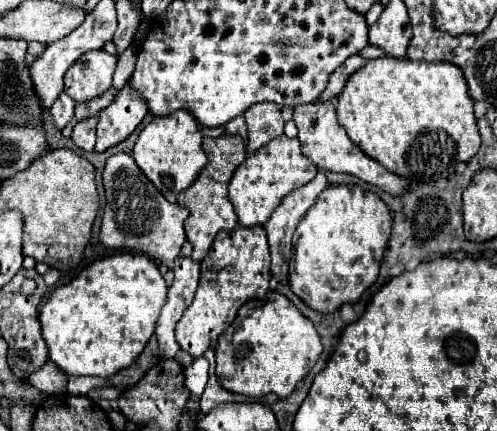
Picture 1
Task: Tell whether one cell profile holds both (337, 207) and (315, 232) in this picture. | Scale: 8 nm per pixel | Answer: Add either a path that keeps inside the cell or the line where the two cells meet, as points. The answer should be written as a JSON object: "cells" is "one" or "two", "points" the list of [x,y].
{"cells":"one","points":[[331,223]]}

